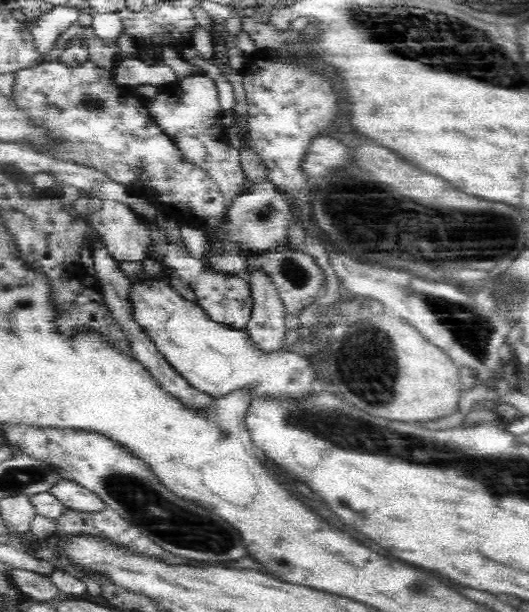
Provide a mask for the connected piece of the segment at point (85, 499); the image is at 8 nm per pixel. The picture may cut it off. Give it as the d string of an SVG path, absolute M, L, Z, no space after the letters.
M59 480L47 492L66 510L96 511L106 508L92 492L88 492L70 481Z

